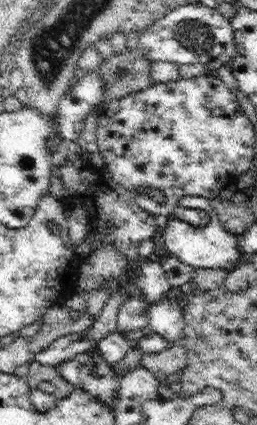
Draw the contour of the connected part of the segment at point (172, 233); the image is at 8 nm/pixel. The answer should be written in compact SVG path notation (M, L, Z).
M184 196L180 200L183 208L195 208L205 210L211 220L203 228L192 226L189 222L183 222L179 219L169 219L167 227L160 230L162 239L165 241L167 250L177 257L181 262L191 265L194 268L222 268L231 270L237 268L237 259L239 258L239 247L237 247L237 237L220 224L219 216L211 206L210 199L201 196Z

